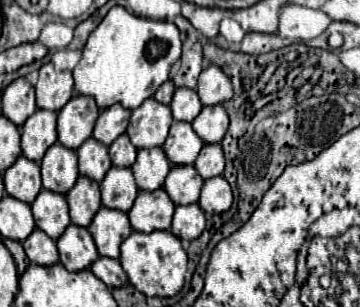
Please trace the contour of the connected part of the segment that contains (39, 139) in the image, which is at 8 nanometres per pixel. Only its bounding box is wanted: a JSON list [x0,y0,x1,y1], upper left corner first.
[22,110,56,162]

